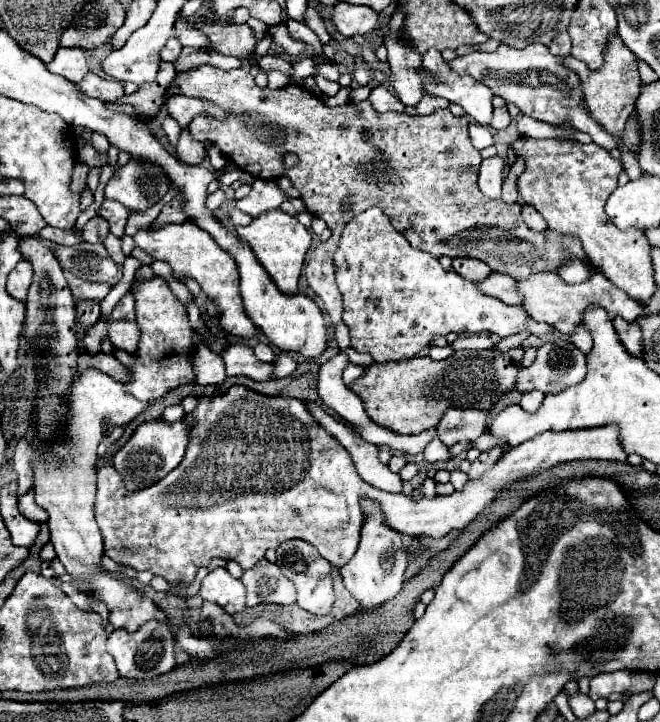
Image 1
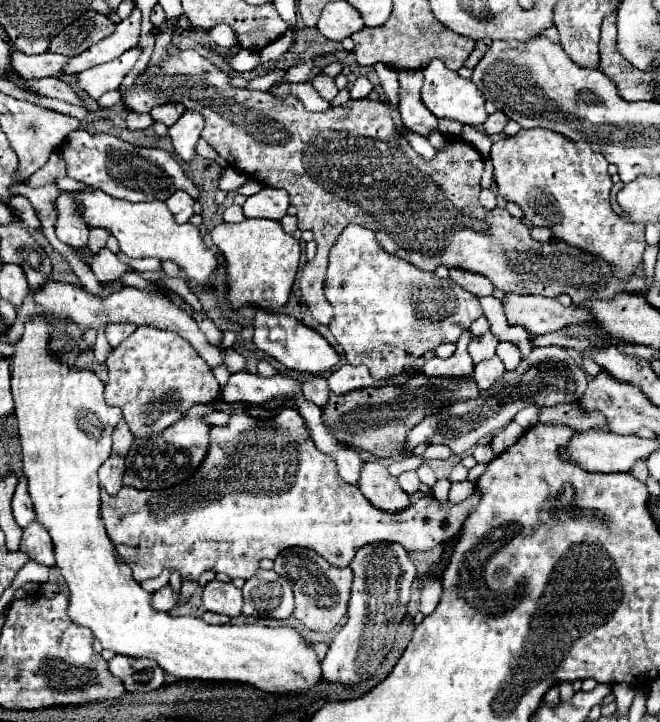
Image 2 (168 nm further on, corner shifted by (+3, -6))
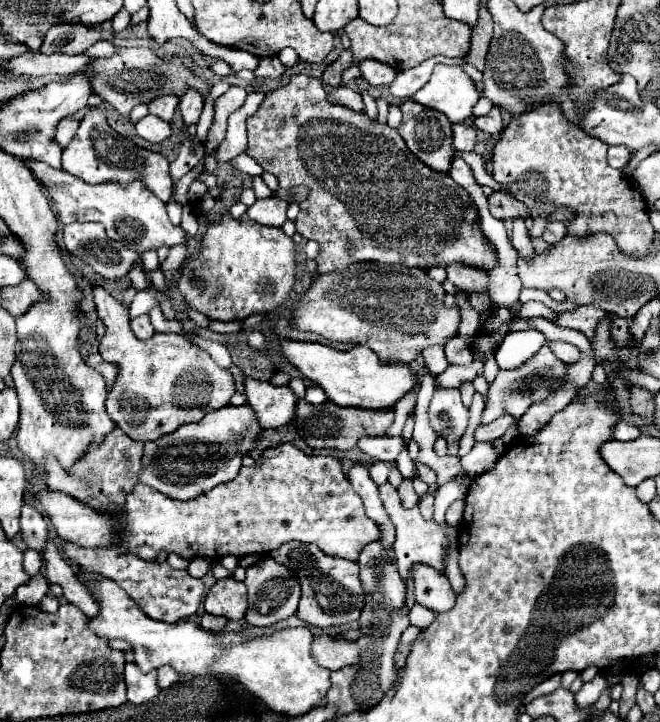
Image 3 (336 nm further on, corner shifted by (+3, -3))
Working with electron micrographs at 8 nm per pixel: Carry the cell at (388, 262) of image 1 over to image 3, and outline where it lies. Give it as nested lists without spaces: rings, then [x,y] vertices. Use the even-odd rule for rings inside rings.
[[[362,261],[346,267],[344,271],[320,275],[304,299],[296,305],[294,323],[298,329],[318,333],[336,343],[366,345],[378,355],[378,359],[382,359],[382,363],[412,363],[422,349],[430,345],[446,345],[458,333],[458,323],[462,319],[460,309],[446,307],[444,297],[446,291],[442,283],[432,281],[424,269]]]

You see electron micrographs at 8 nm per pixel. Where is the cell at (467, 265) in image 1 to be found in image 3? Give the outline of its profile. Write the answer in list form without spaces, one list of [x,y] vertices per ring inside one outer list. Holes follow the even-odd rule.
[[[454,263],[454,265],[448,265],[446,271],[448,271],[448,281],[452,281],[458,289],[462,289],[466,293],[488,291],[488,273],[484,269]]]

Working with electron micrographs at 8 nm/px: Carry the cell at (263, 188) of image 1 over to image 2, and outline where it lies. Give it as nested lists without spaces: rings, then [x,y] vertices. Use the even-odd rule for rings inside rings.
[[[264,186],[260,192],[250,196],[244,202],[244,216],[246,218],[270,218],[270,220],[282,220],[288,210],[288,196],[284,190],[270,190]]]

